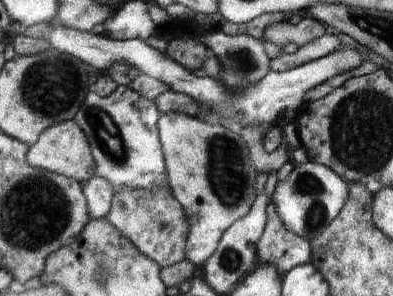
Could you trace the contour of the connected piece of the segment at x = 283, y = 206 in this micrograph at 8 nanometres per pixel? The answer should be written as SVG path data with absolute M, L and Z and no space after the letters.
M309 160L306 163L294 163L289 176L276 184L271 201L276 204L276 212L280 220L286 224L286 228L296 236L311 241L326 232L330 222L344 208L348 196L347 182L331 168Z

